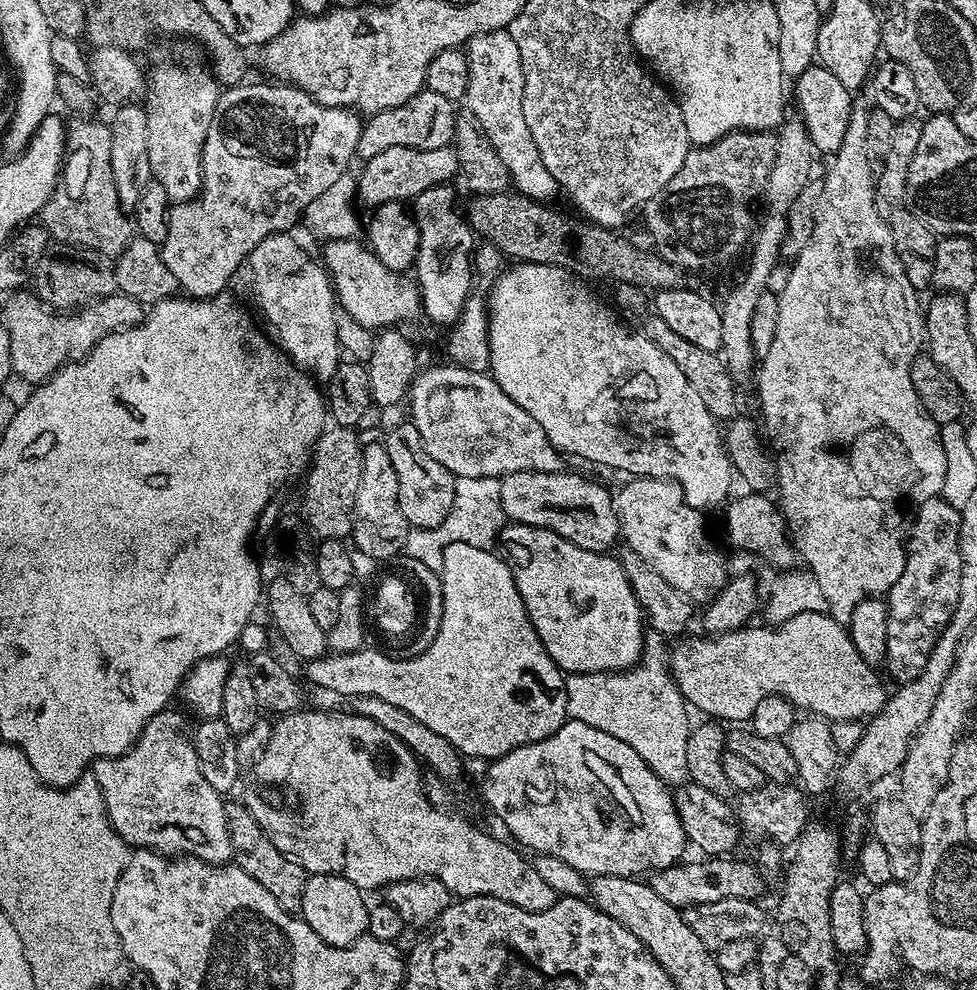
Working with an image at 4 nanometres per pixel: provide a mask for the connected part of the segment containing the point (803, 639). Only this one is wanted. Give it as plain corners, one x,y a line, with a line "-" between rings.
827,612
802,613
776,627
745,626
734,632
721,632
716,635
699,634
689,640
675,641
670,659
672,679
680,688
685,701
693,709
705,712
705,717
744,716
751,718
758,702
764,696
781,696
797,709
805,708
805,713
829,722
838,720
859,720
871,718
884,708
886,691
884,684
876,677
877,669
868,664
854,650
854,642
848,637
847,627
839,624

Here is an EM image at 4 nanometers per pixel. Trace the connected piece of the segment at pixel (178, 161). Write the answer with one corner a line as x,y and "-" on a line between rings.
160,64
146,76
152,180
166,190
172,204
196,199
204,181
202,146
206,134
217,123
216,107
222,91
215,75
204,68
200,64

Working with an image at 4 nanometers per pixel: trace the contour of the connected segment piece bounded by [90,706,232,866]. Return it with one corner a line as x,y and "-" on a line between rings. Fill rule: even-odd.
169,706
154,714
129,752
122,756
93,760
90,776
98,782
110,822
125,844
136,850
151,848
161,854
197,856
208,864
223,866
232,860
232,843
224,813
226,800
221,792
210,786
210,782
206,782
206,778
202,778
194,732
190,724
188,728
189,717
183,711
175,712
174,709

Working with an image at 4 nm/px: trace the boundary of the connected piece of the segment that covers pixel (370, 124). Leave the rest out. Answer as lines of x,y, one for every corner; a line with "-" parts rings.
422,90
414,94
414,98
402,102
402,106
371,113
363,121
356,156
361,161
366,161
374,158
374,154
382,154
382,150
391,150
393,146
410,146
414,150
447,148
456,138
456,108
457,105
450,98

